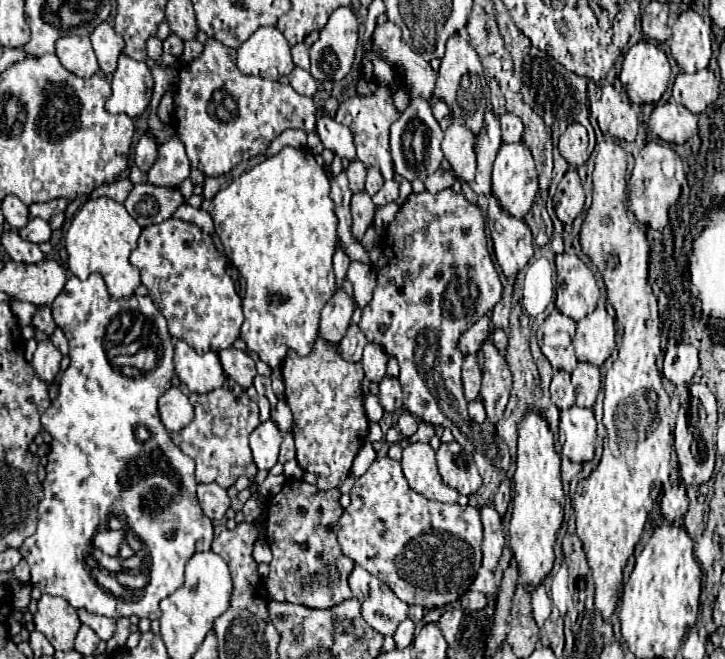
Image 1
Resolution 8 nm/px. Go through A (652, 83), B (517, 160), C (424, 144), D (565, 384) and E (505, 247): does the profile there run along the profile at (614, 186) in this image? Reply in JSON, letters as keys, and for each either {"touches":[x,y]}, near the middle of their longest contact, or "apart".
{"A":"apart","B":"apart","C":"apart","D":"apart","E":"apart"}

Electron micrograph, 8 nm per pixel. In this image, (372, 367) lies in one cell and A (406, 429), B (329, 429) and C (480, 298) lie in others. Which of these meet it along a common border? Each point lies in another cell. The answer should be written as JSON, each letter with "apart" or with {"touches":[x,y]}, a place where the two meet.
{"A":"apart","B":{"touches":[362,368]},"C":{"touches":[380,345]}}

